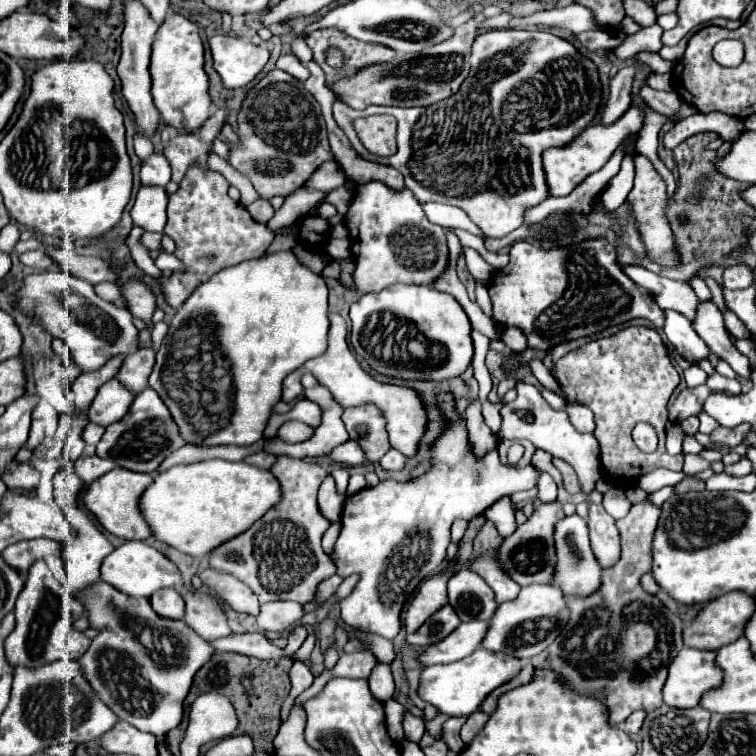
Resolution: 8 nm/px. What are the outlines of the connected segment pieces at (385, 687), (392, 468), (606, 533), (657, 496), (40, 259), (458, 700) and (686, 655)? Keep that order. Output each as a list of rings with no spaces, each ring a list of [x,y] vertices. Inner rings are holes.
[[[376,664],[370,678],[370,690],[374,694],[374,698],[378,702],[388,702],[394,694],[394,678],[392,678],[392,672],[390,672],[390,666],[384,666],[384,664]]]
[[[392,448],[392,450],[380,460],[380,466],[382,466],[384,470],[388,470],[388,472],[398,472],[398,470],[402,470],[402,468],[406,466],[406,456]]]
[[[590,504],[588,528],[590,528],[590,542],[596,560],[600,562],[602,568],[612,566],[612,562],[620,558],[620,538],[614,526],[614,518],[608,516],[602,506]]]
[[[667,486],[664,487],[652,494],[649,494],[650,501],[656,505],[657,507],[661,508],[663,503],[670,498],[674,494],[674,487],[673,486]]]
[[[30,250],[30,252],[24,252],[20,254],[20,262],[24,266],[30,266],[34,270],[48,270],[52,266],[52,260],[42,252],[42,250]]]
[[[478,648],[474,654],[470,654],[464,660],[452,662],[452,664],[436,664],[422,670],[420,676],[420,688],[418,694],[424,702],[434,704],[442,714],[448,716],[470,716],[480,708],[480,704],[486,700],[486,696],[496,690],[498,686],[510,682],[518,672],[522,670],[524,662],[516,658],[514,654],[506,652],[490,652],[484,648]]]
[[[684,648],[668,670],[664,702],[674,708],[694,708],[708,690],[722,684],[724,672],[716,664],[716,650]]]

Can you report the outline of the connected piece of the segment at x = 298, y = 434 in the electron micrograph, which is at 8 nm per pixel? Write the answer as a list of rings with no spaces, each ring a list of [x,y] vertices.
[[[296,420],[286,422],[286,424],[280,428],[280,432],[278,432],[278,436],[280,436],[282,440],[286,440],[286,442],[304,442],[304,440],[308,440],[312,434],[314,434],[314,430],[312,430],[308,424]]]

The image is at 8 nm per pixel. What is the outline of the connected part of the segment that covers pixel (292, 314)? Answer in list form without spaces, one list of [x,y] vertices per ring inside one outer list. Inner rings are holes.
[[[290,250],[272,254],[272,256],[266,256],[266,258],[256,258],[252,262],[240,262],[238,266],[232,266],[230,270],[220,270],[220,274],[214,274],[206,284],[196,288],[196,292],[184,302],[182,308],[178,308],[178,312],[172,318],[172,324],[168,328],[168,334],[158,348],[156,366],[154,366],[154,372],[150,374],[148,384],[164,400],[164,404],[168,406],[174,422],[178,424],[180,436],[188,444],[198,444],[198,446],[226,446],[226,444],[250,446],[250,444],[254,444],[262,438],[264,428],[266,428],[270,416],[274,414],[274,406],[282,398],[282,380],[292,370],[300,368],[306,360],[324,354],[326,348],[328,348],[326,336],[328,336],[328,288],[318,274],[304,268]],[[186,328],[212,330],[214,332],[212,346],[230,364],[228,374],[230,374],[232,386],[234,386],[234,412],[232,412],[228,424],[224,428],[220,428],[220,432],[214,432],[210,436],[196,434],[196,430],[188,422],[188,418],[178,416],[176,402],[172,402],[172,398],[168,398],[168,392],[164,390],[164,386],[160,382],[160,370],[162,370],[162,366],[168,364],[170,350],[184,350],[184,346],[182,346],[184,340],[178,342],[178,348],[176,348],[176,336],[180,334],[180,330],[186,330]]]

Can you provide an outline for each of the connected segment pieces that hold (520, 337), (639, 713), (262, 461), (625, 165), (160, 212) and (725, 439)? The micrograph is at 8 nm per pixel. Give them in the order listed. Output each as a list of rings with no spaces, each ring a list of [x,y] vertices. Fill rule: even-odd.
[[[506,328],[502,340],[512,352],[524,352],[528,348],[528,340],[520,328]]]
[[[636,710],[636,712],[632,712],[632,714],[628,716],[628,720],[626,720],[626,730],[628,730],[630,734],[636,734],[636,732],[640,730],[644,718],[646,718],[646,712],[644,712],[644,710]]]
[[[258,452],[258,454],[254,454],[252,458],[246,458],[250,464],[256,464],[256,466],[260,466],[260,468],[272,468],[274,464],[276,464],[276,456],[272,456],[272,454],[268,454],[268,452]]]
[[[630,152],[624,156],[620,172],[610,180],[610,184],[600,194],[600,202],[602,202],[604,210],[608,210],[608,212],[616,210],[618,206],[624,204],[626,196],[630,194],[630,190],[634,186],[634,156],[636,156],[636,152]]]
[[[142,186],[138,190],[132,220],[136,226],[148,232],[162,232],[166,226],[166,206],[168,194],[162,186]]]
[[[740,424],[736,428],[716,428],[716,432],[712,432],[710,438],[712,438],[714,444],[724,444],[724,446],[734,448],[740,442],[744,442],[744,438],[750,432],[750,428],[752,428],[750,424]]]

